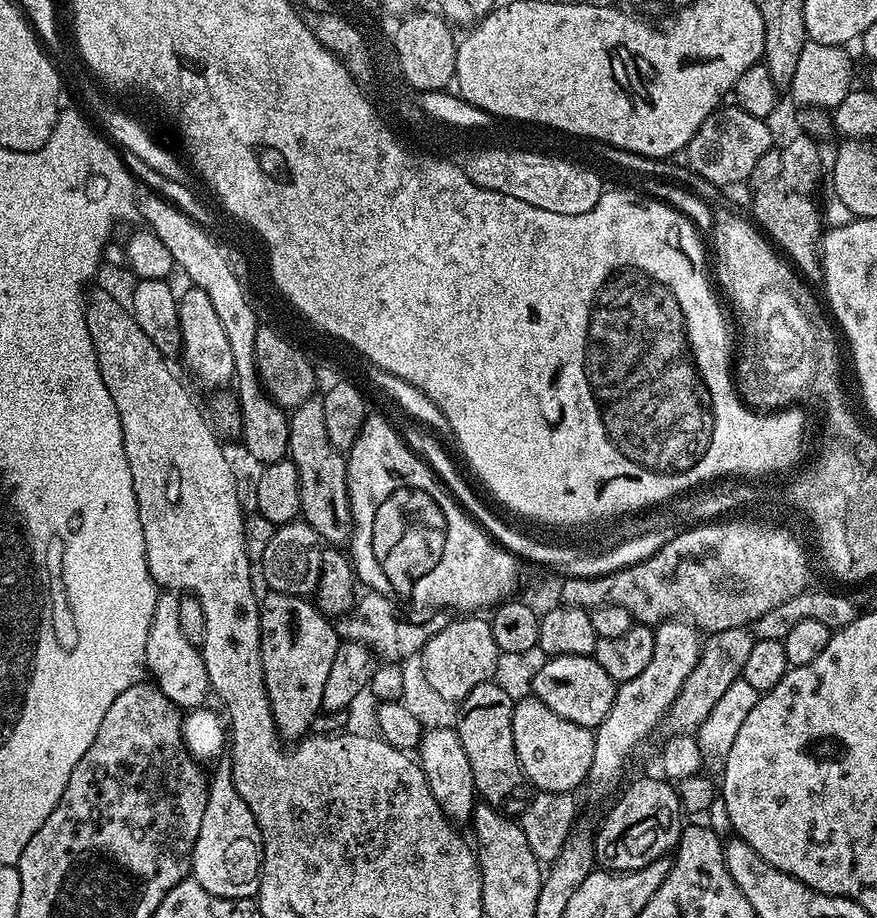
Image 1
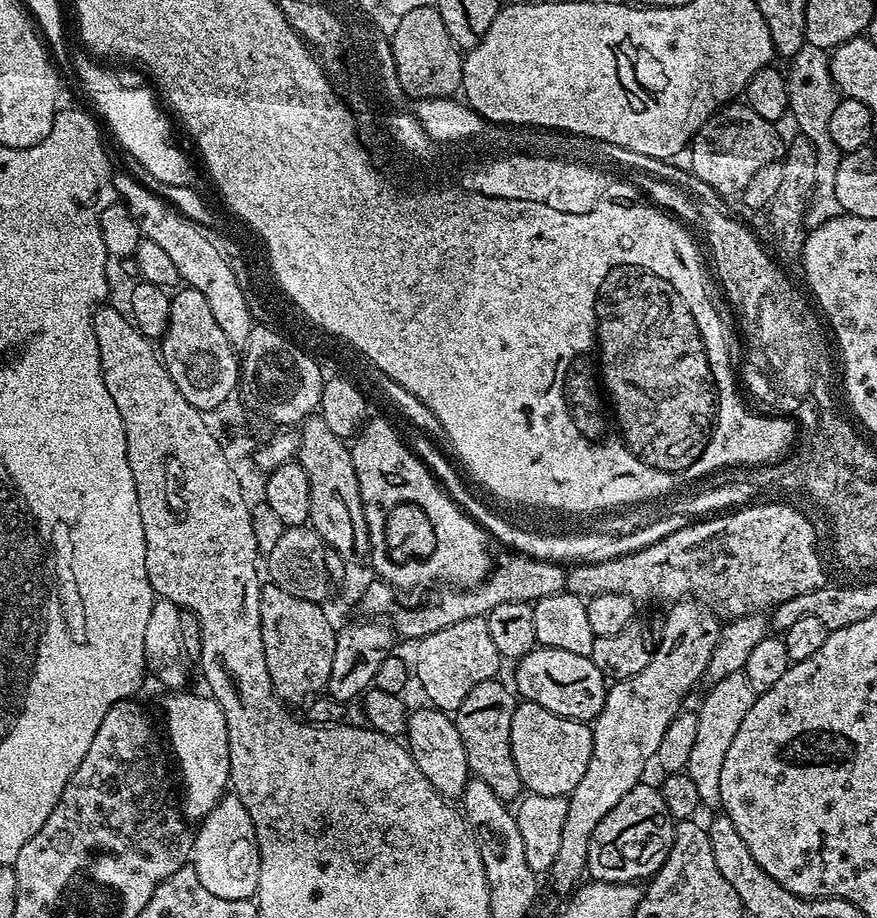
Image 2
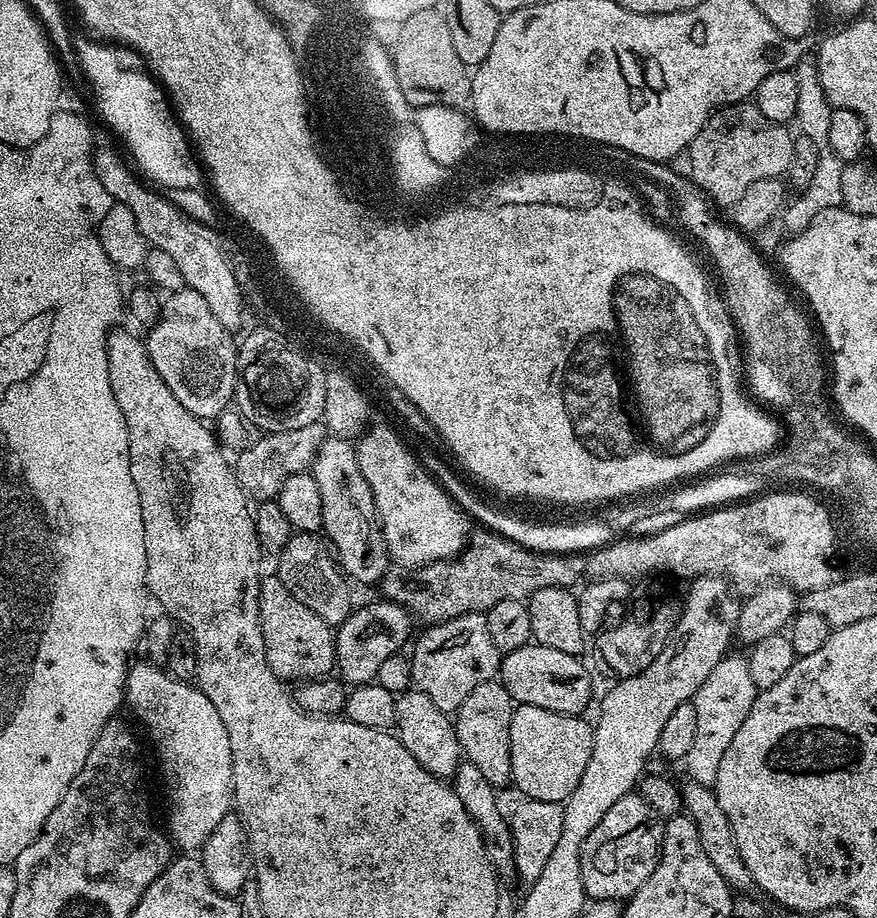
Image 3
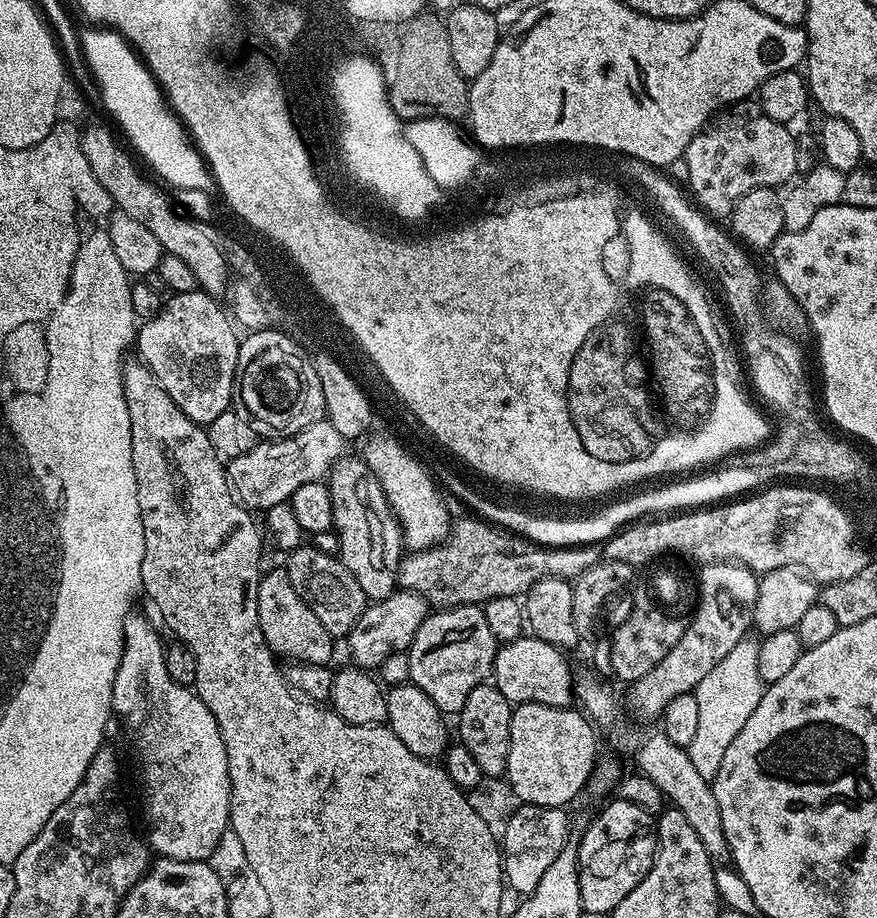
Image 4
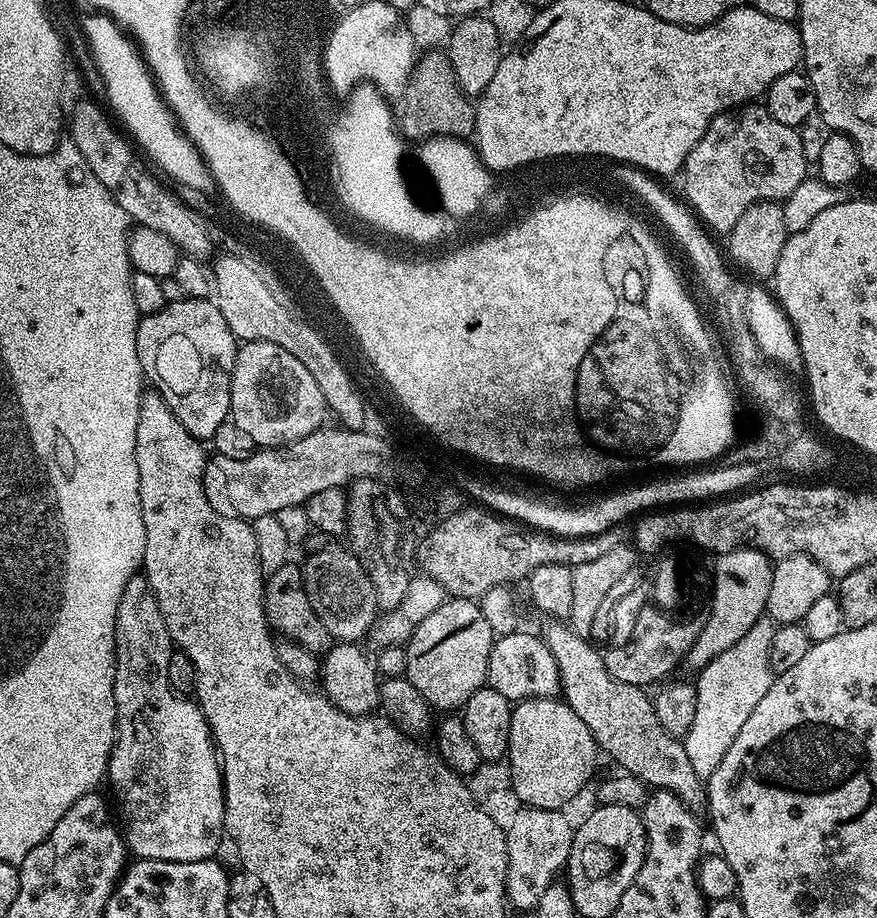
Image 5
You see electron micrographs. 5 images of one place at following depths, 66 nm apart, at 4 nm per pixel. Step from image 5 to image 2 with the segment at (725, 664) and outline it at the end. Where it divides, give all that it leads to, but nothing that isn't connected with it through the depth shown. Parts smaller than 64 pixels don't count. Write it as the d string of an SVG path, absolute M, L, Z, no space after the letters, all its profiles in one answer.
M743 671L722 678L709 688L709 692L704 696L704 701L700 704L700 713L696 712L694 716L695 732L686 773L694 780L701 805L705 809L708 807L716 810L720 808L722 802L720 787L722 786L722 762L726 758L726 750L730 750L730 742L734 742L734 734L738 734L758 694L750 686Z

